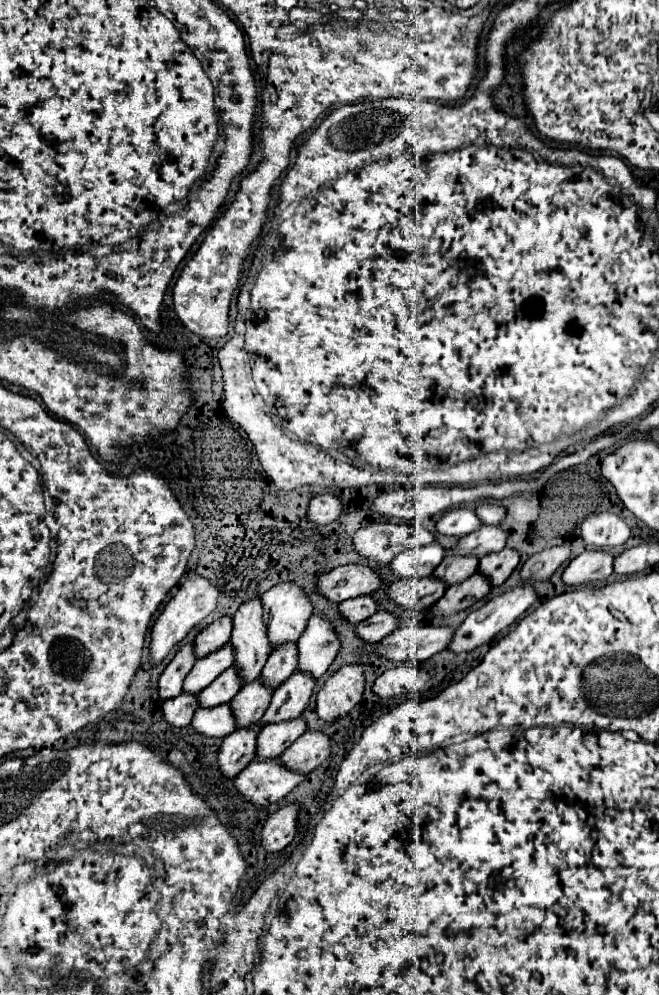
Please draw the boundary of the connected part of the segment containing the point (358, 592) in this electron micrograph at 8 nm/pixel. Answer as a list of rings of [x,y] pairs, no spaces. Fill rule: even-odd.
[[[344,564],[318,578],[320,594],[334,602],[372,594],[380,584],[380,572],[366,564]]]

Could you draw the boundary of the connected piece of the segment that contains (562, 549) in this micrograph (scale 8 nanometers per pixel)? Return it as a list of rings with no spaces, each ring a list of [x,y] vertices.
[[[560,544],[560,546],[552,546],[548,550],[542,550],[538,554],[532,554],[524,562],[520,574],[522,574],[522,578],[526,582],[528,580],[532,580],[532,582],[536,582],[536,580],[548,580],[554,574],[554,570],[562,562],[566,562],[570,558],[570,552],[572,552],[570,544]]]

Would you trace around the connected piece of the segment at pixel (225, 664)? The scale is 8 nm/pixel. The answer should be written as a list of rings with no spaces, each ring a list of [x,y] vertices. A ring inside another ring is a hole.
[[[224,644],[224,648],[218,648],[212,656],[204,656],[194,664],[194,668],[184,680],[184,692],[190,694],[202,692],[230,666],[232,666],[232,644]]]

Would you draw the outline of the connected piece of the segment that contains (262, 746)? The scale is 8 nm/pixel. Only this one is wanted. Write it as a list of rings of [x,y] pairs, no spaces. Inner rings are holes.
[[[302,716],[296,720],[286,720],[280,724],[268,724],[262,728],[258,736],[258,746],[256,746],[256,756],[258,758],[274,758],[280,756],[298,736],[306,732],[308,724],[304,722]]]

